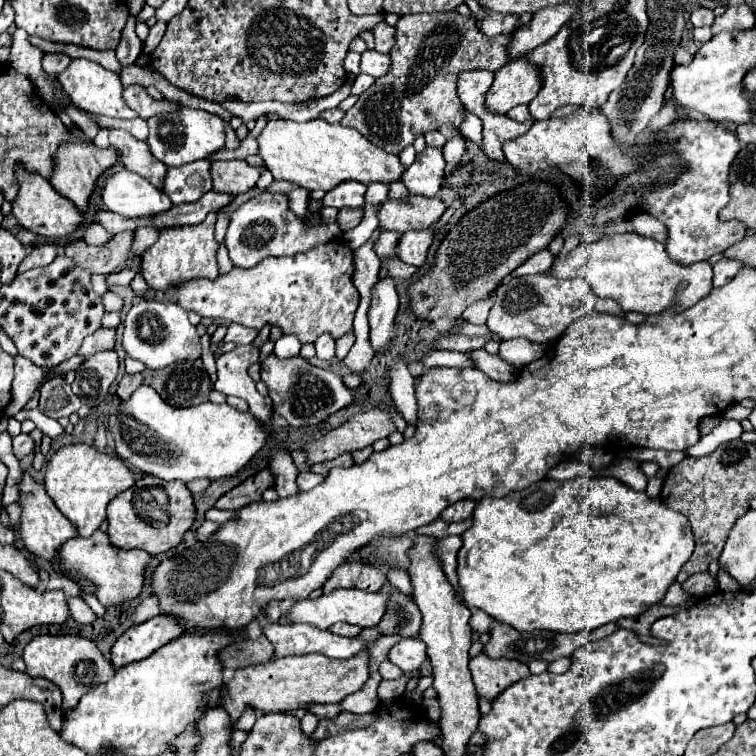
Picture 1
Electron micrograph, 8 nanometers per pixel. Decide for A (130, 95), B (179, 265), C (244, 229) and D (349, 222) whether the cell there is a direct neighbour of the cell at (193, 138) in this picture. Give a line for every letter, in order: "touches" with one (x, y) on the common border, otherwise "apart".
A: touches (164, 113)
B: apart
C: apart
D: apart

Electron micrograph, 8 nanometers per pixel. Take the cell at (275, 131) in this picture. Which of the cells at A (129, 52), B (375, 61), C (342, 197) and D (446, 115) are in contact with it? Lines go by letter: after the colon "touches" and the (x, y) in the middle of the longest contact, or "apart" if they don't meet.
A: apart
B: apart
C: touches (346, 181)
D: touches (368, 139)

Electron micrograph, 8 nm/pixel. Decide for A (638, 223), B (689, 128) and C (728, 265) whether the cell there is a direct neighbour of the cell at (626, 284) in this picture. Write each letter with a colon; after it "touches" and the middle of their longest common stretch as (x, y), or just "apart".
A: touches (649, 237)
B: touches (679, 260)
C: touches (712, 276)

